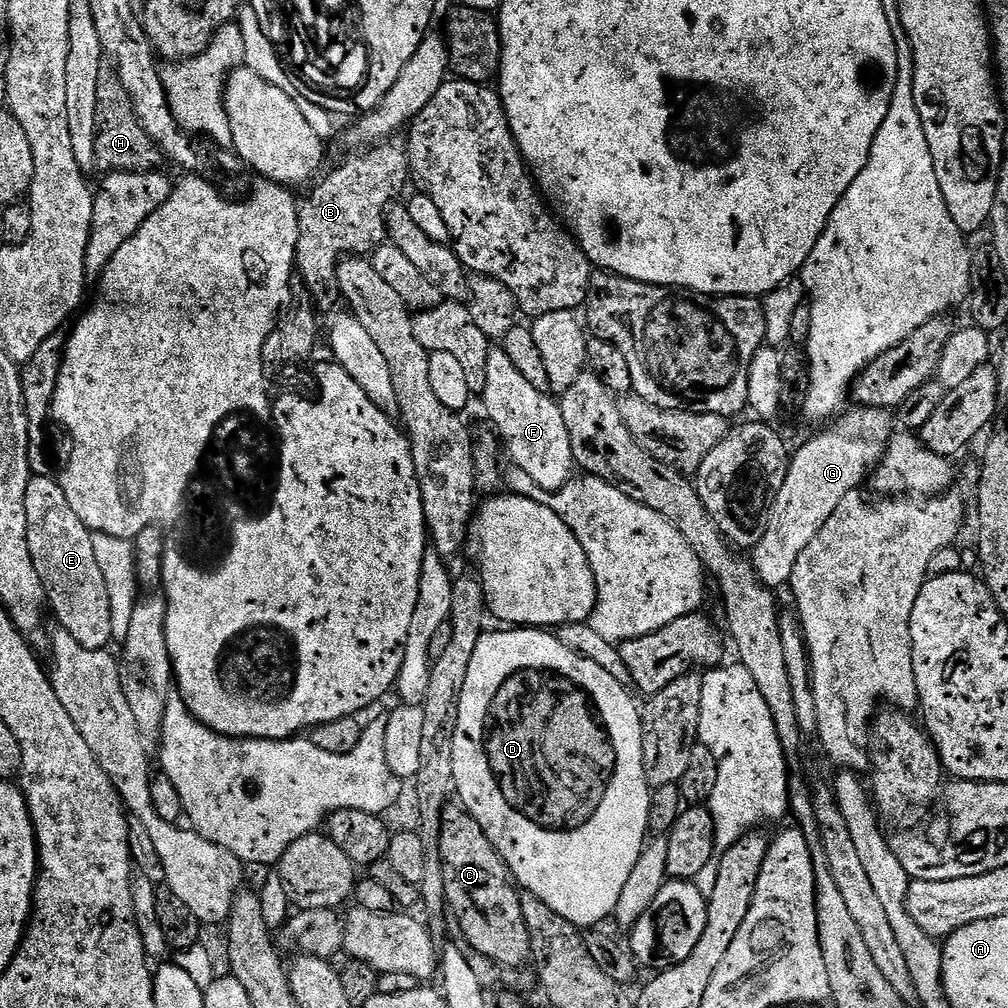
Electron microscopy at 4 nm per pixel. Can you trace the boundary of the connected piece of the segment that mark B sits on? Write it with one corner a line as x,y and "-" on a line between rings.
389,138
375,146
365,147
357,156
342,161
328,177
326,176
311,189
313,192
302,200
296,218
298,246
294,268
312,296
317,313
320,314
330,311
336,303
341,303
342,297
338,286
340,261
350,256
367,257
388,240
388,210
401,199
400,191
410,184
408,145
403,139

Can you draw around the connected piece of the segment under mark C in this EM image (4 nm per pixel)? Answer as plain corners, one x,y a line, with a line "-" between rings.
449,802
444,807
444,813
440,819
440,857
442,858
442,866
444,867
444,881
446,882
446,890
444,891
444,899
447,907
456,915
456,924
460,927
460,936
466,942
470,942
470,946
474,952
484,954
486,958
490,958
495,964
501,964
503,968
519,969
520,964
529,963
532,955
532,943
530,942
530,934
526,930
526,918
522,918
522,906
520,905
521,893
518,891
517,885
514,883
509,870
504,865
504,859
498,854
498,850
494,850
494,846
490,842
490,838
486,838
486,834
482,830
482,826
478,826
478,822
469,814
464,805
459,802

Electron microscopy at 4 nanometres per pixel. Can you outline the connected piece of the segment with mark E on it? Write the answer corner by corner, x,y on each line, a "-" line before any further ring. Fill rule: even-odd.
32,476
26,486
26,538
38,578
42,578
47,607
56,615
61,629
86,650
104,650
113,643
111,602
98,557
94,555
92,533
74,514
59,479

